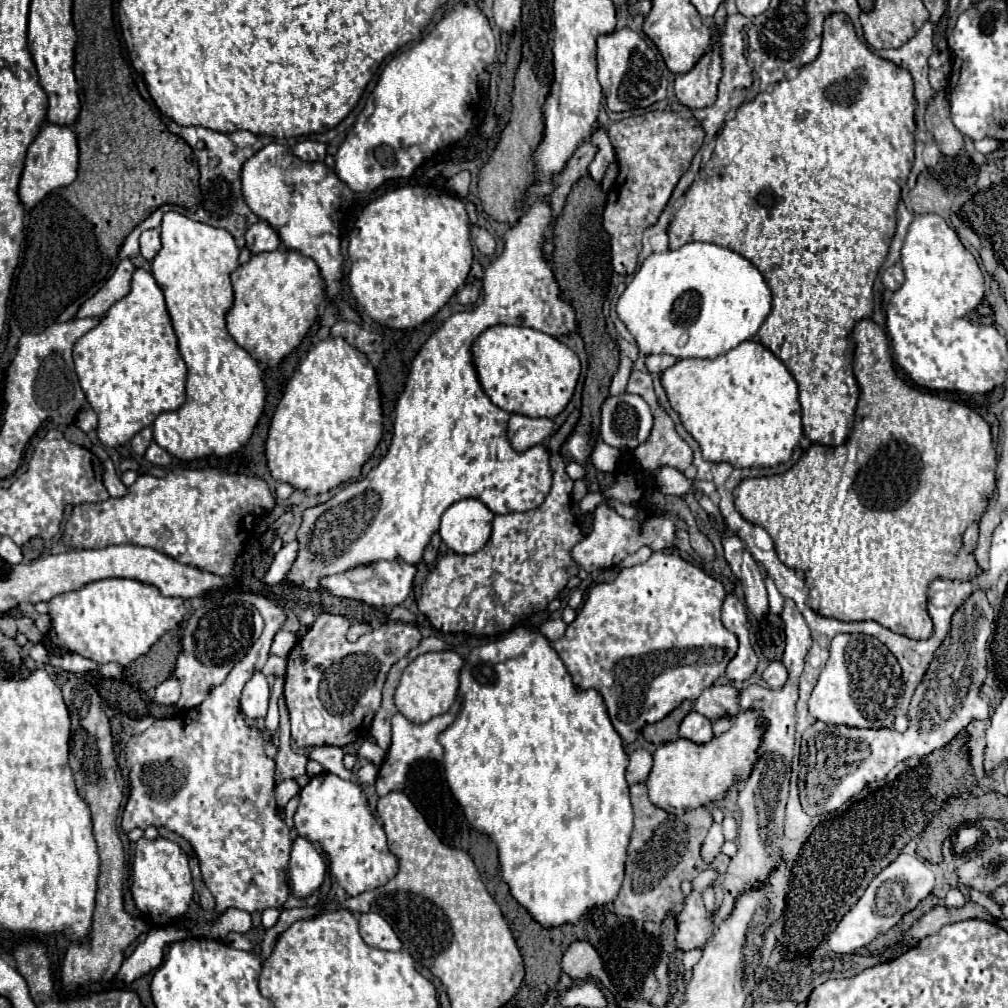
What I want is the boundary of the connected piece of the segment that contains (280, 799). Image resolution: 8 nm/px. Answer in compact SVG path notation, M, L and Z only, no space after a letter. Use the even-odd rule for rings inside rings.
M285 780L285 782L281 782L277 788L275 788L275 798L277 798L277 806L279 808L283 808L297 792L299 792L301 788L297 786L297 782L295 780Z

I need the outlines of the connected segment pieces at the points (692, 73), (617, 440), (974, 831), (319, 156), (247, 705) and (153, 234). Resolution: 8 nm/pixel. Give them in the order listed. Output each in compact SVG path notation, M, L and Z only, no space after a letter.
M715 42L713 50L707 52L693 70L689 70L687 74L679 74L675 78L675 96L679 100L679 104L689 106L689 108L705 108L711 106L715 102L715 94L717 94L717 84L721 78L721 46L719 42Z
M635 394L609 396L601 406L601 438L605 444L629 452L643 444L653 428L649 404Z
M965 826L957 830L957 836L953 838L953 850L957 854L965 854L969 848L973 848L983 838L983 832L977 826Z
M301 140L293 146L293 152L297 158L305 160L305 162L323 162L325 160L325 144L315 142L315 140Z
M255 672L247 680L247 684L243 688L241 712L247 718L265 718L267 706L269 706L269 684L267 684L267 678L261 672Z
M153 228L153 230L145 230L139 238L139 246L141 246L141 256L145 260L153 260L155 254L161 250L161 236L159 236L159 230Z

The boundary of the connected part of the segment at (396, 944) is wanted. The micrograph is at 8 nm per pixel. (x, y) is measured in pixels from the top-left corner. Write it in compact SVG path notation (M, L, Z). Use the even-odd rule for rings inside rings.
M361 914L359 932L367 946L379 950L399 950L401 942L391 930L391 926L379 914Z

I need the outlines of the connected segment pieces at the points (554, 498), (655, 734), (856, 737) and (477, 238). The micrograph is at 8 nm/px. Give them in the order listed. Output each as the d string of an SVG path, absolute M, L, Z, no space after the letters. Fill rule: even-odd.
M559 454L551 456L553 486L545 502L533 510L519 514L495 516L493 534L483 550L475 554L455 554L447 552L437 566L425 578L421 588L421 598L417 602L419 612L429 618L431 626L442 634L463 632L473 636L495 636L511 630L517 622L531 616L533 612L543 612L551 600L565 588L567 580L579 572L579 566L571 562L571 546L575 546L583 534L571 514L571 490L573 480L565 474L565 462Z
M685 700L681 706L677 706L667 718L663 718L661 722L655 722L651 726L643 728L643 736L645 740L653 742L655 746L661 746L669 740L677 740L679 738L679 722L693 710L693 702Z
M979 590L977 594L971 594L971 598L955 612L955 618L951 620L951 634L945 638L943 646L937 650L935 662L929 666L923 682L921 682L921 700L919 696L913 698L913 720L907 728L907 732L897 732L893 728L883 730L861 730L861 728L849 728L849 726L827 726L823 722L811 724L801 740L801 770L799 770L799 798L801 806L809 816L819 816L827 812L839 810L849 798L859 794L869 782L883 780L891 768L897 762L903 762L911 756L927 756L937 748L943 748L953 740L971 720L985 720L989 716L989 706L979 698L979 688L987 674L987 662L985 662L985 648L987 640L991 636L991 624L995 620L993 608L987 602L987 594Z
M473 226L471 228L471 238L473 238L473 242L475 242L475 246L479 248L481 254L491 256L495 252L495 240L493 240L493 236L485 228Z

